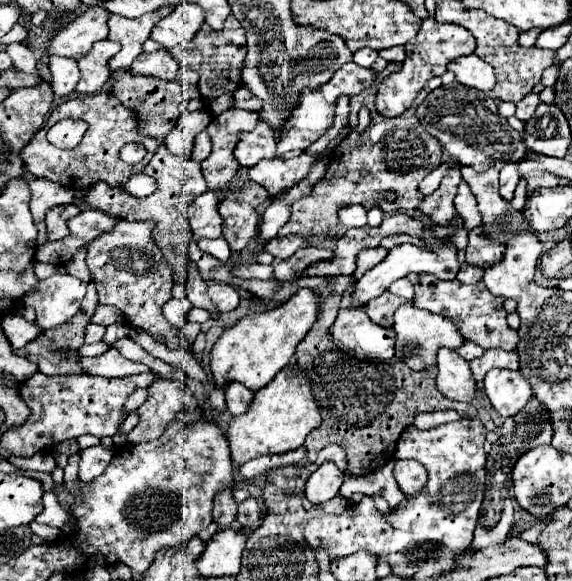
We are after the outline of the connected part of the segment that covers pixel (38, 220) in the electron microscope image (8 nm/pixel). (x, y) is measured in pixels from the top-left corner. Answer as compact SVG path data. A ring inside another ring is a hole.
M34 178L28 186L30 186L30 192L32 192L30 210L32 210L32 216L34 216L34 224L38 228L36 244L40 246L40 244L46 242L46 224L44 224L46 212L54 206L74 204L76 196L74 196L72 188L66 188L66 186L60 186L56 182L48 182L48 180L42 180L42 178L40 180Z

